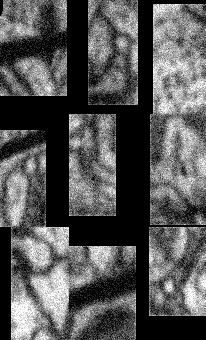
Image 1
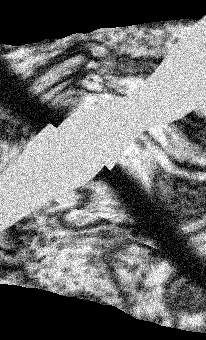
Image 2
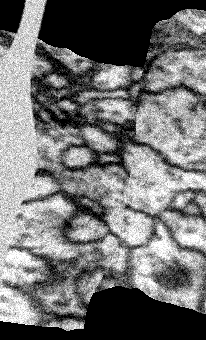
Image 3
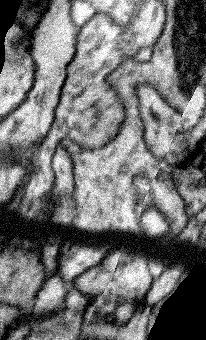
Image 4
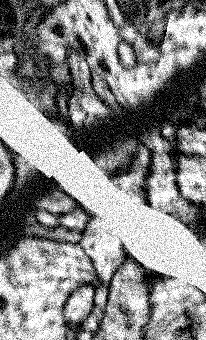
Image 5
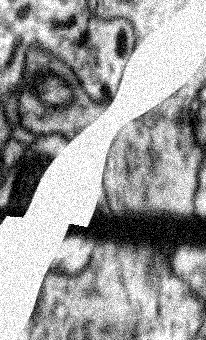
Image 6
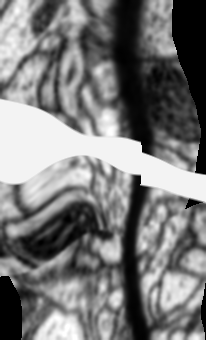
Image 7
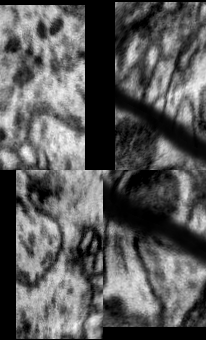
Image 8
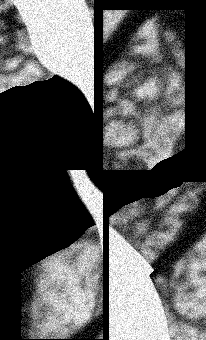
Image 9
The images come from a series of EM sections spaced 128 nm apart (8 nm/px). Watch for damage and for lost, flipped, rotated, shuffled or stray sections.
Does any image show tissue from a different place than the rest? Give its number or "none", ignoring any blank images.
7

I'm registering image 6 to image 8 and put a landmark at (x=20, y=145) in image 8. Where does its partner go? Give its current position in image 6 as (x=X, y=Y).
(x=29, y=131)

